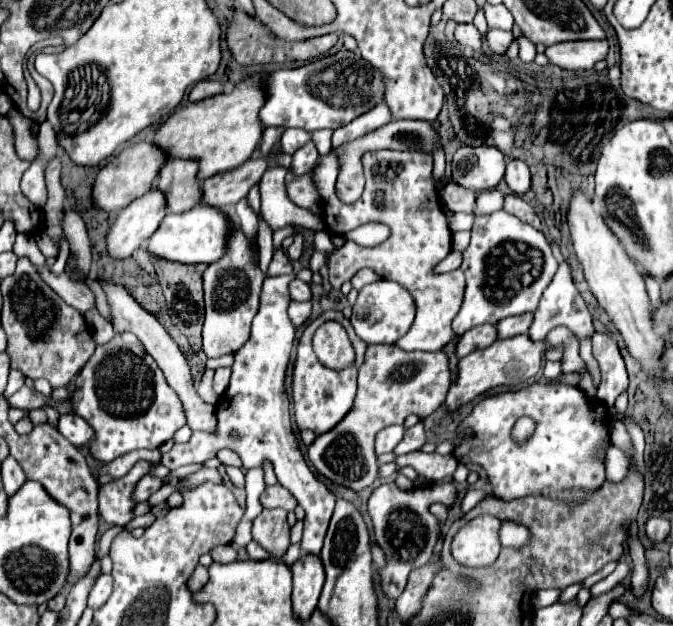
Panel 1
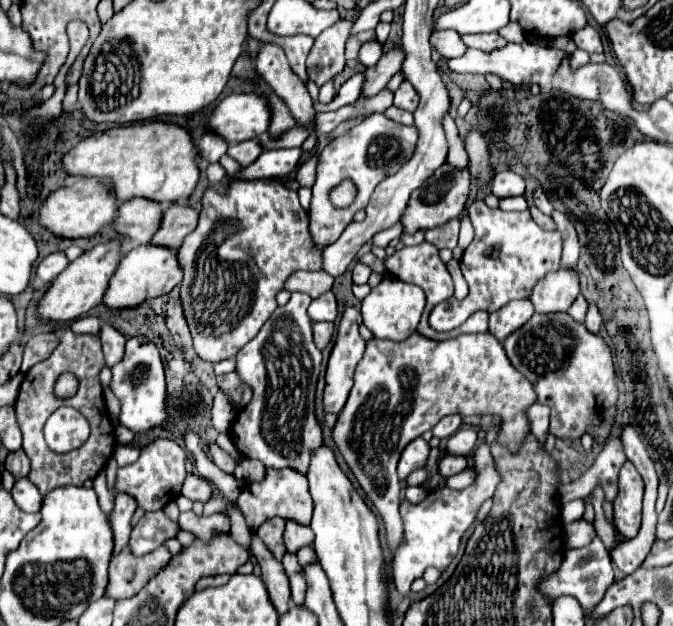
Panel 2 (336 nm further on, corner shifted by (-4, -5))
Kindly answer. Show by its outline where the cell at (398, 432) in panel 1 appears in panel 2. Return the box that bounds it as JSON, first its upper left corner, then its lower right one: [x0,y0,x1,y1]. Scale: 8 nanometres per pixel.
[398,437,430,481]

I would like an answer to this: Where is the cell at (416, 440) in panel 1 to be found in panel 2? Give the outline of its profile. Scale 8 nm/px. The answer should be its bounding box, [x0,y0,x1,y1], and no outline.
[432,415,462,439]

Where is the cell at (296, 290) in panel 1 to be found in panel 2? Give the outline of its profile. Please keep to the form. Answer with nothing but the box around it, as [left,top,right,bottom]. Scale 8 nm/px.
[308,291,338,323]

